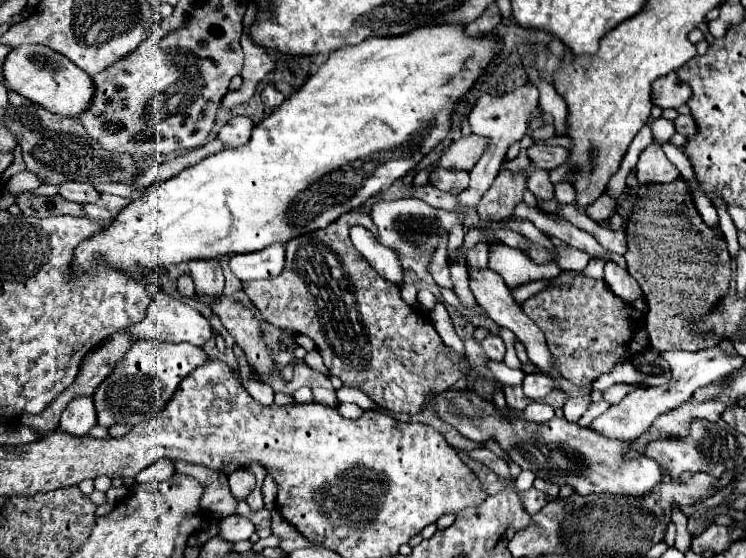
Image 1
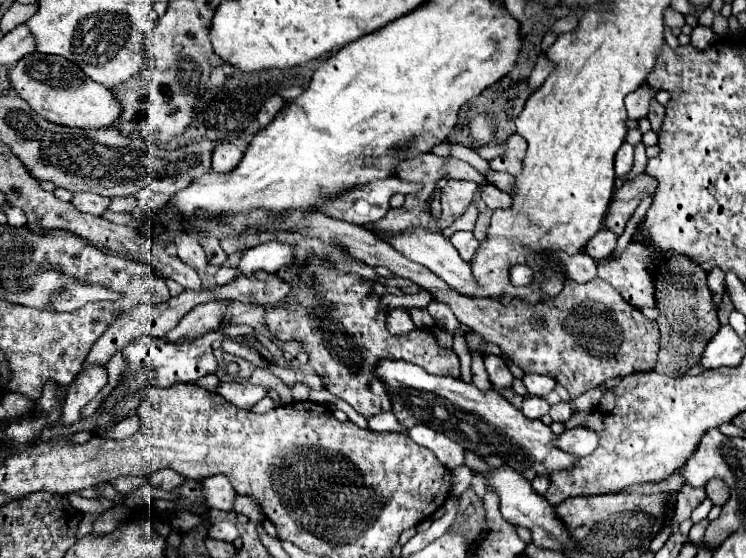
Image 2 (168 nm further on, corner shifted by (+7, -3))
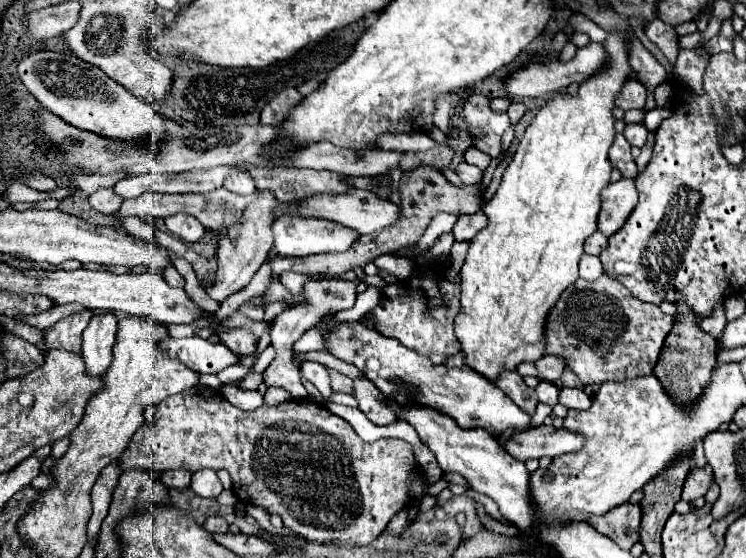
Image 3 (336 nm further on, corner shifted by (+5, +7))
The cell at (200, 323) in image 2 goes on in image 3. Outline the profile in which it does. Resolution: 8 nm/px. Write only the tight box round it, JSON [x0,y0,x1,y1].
[206,190,276,302]

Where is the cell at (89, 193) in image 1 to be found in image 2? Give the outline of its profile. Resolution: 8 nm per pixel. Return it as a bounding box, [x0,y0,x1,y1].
[72,192,110,216]

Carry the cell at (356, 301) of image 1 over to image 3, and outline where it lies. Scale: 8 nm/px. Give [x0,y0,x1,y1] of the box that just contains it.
[354,378,396,426]

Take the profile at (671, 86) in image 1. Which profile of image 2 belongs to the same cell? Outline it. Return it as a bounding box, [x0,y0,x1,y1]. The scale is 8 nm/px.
[626,84,658,120]

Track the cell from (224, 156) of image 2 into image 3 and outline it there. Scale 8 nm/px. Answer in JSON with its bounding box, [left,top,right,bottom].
[224,168,256,196]

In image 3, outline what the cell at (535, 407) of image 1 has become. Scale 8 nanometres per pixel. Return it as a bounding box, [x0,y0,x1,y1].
[536,382,558,406]

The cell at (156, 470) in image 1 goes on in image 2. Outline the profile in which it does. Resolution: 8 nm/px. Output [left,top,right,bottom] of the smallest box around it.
[148,468,184,490]

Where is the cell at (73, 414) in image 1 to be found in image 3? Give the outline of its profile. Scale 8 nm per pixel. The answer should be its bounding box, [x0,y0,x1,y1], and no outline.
[82,314,118,376]

